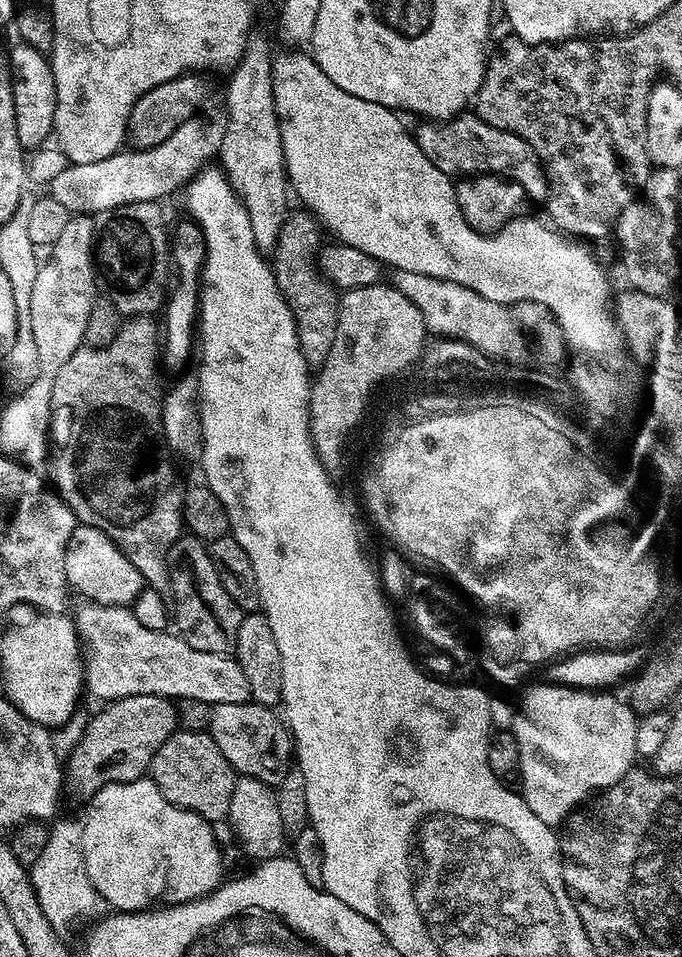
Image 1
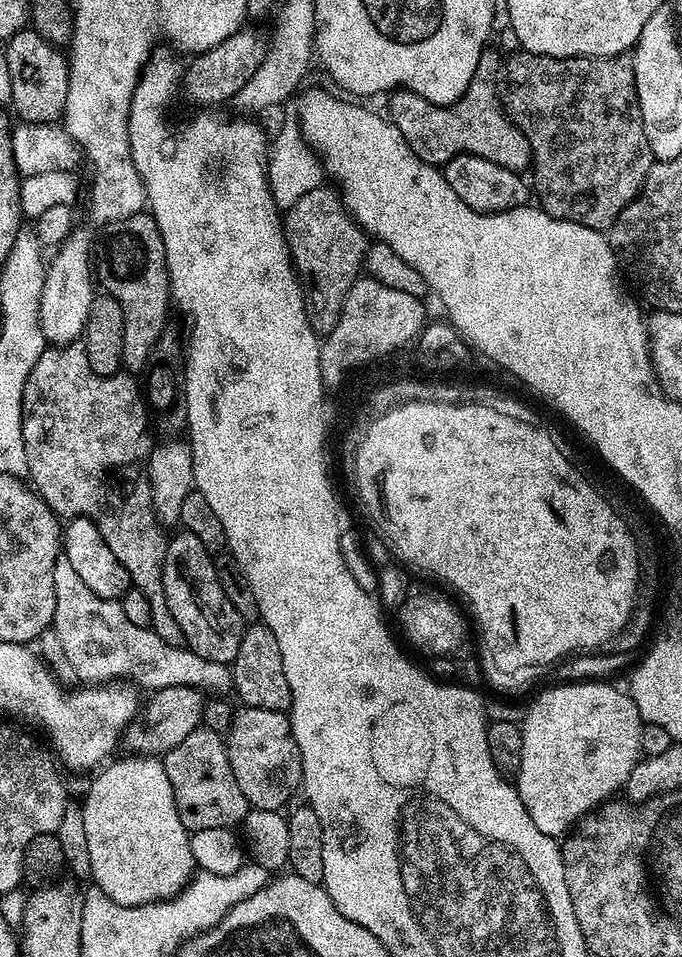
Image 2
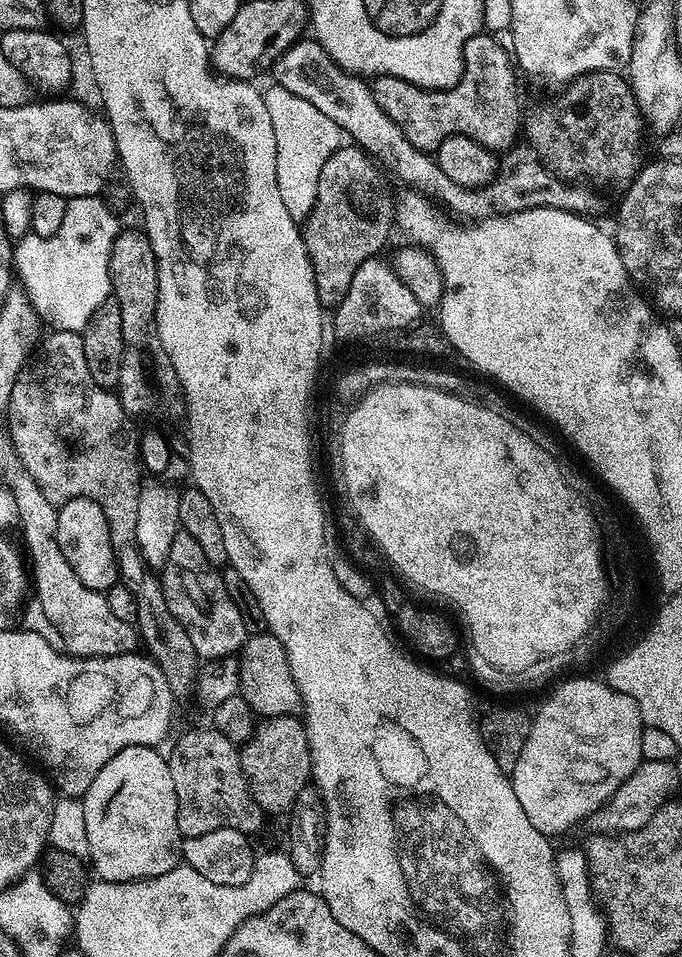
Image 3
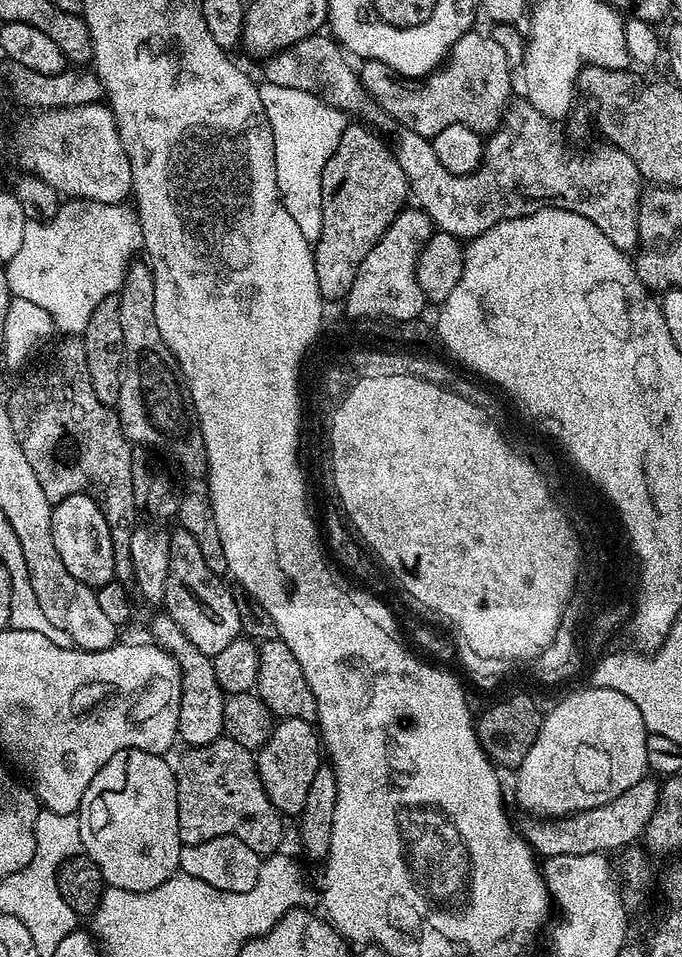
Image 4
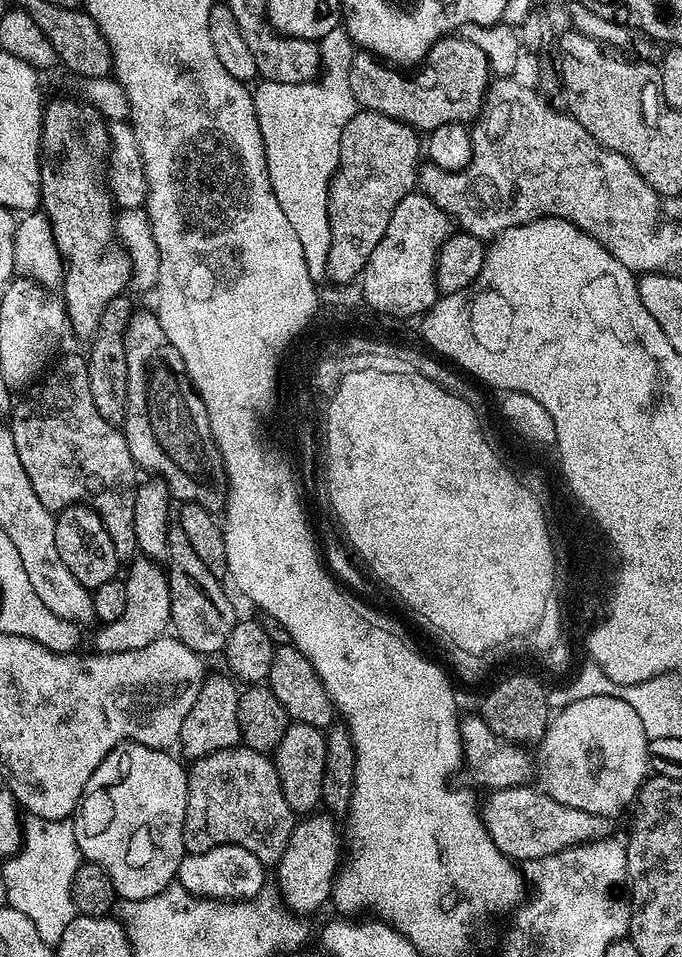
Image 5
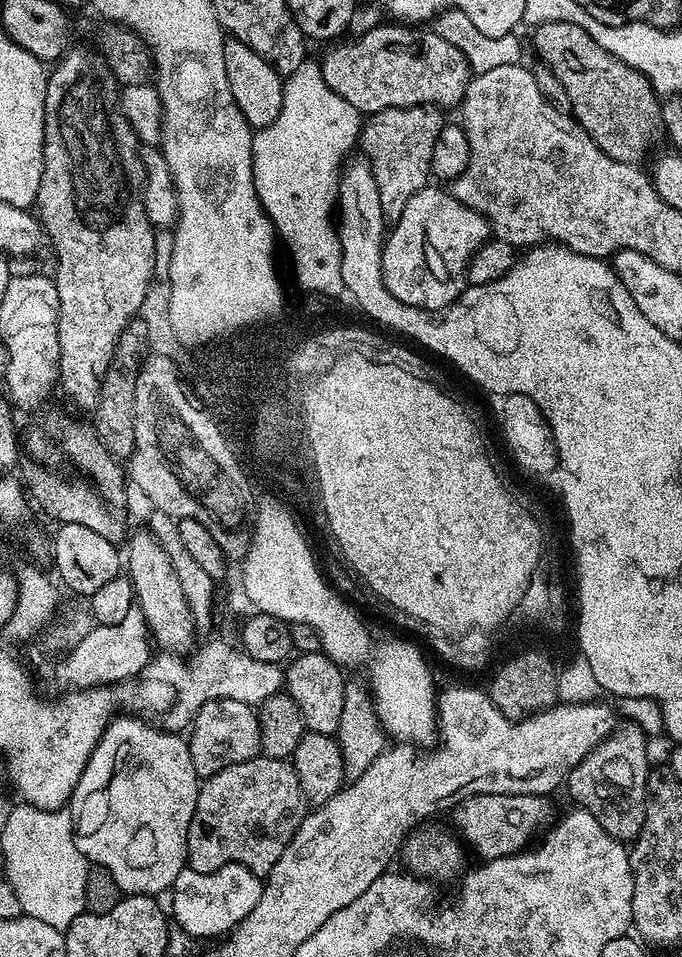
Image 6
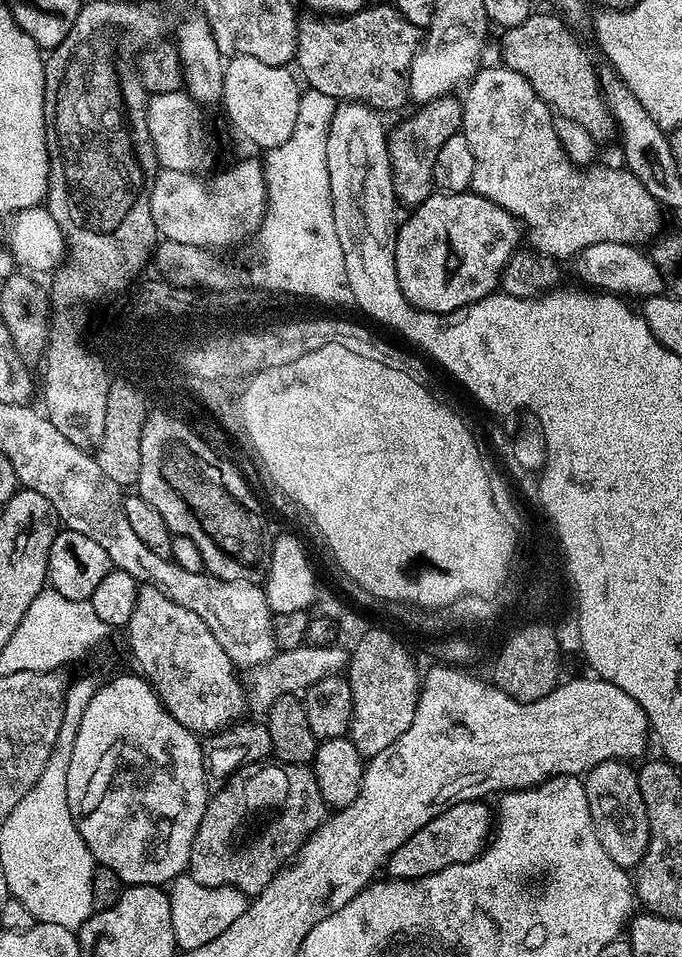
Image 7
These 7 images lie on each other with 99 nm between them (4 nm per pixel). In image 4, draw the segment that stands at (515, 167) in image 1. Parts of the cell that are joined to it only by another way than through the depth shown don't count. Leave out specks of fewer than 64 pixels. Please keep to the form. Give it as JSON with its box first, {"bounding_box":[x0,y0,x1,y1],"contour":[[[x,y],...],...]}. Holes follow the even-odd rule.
{"bounding_box":[358,30,514,138],"contour":[[[479,30],[458,38],[448,51],[448,59],[423,78],[401,78],[377,60],[363,61],[358,75],[368,95],[391,120],[425,138],[438,135],[446,126],[470,126],[475,132],[491,134],[513,99],[514,76],[508,71],[506,54],[496,39],[483,36]]]}

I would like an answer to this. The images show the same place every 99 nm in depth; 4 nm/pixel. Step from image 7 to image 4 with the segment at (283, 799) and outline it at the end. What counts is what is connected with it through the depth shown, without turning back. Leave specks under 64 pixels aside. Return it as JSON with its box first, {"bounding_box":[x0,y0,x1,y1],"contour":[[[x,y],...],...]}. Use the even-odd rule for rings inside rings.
{"bounding_box":[175,738,285,858],"contour":[[[227,738],[206,746],[189,747],[188,753],[175,765],[178,790],[178,830],[180,843],[197,844],[210,838],[233,836],[261,858],[281,851],[285,817],[270,802],[256,769],[256,757]]]}

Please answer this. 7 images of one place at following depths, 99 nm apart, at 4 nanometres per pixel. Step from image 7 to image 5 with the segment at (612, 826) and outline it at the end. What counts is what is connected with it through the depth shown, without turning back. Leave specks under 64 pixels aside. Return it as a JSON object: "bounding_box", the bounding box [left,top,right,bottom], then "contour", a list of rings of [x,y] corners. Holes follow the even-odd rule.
{"bounding_box":[539,696,650,818],"contour":[[[599,696],[598,698],[584,698],[576,700],[570,706],[559,709],[551,717],[550,723],[546,731],[544,731],[544,739],[539,741],[540,760],[544,763],[544,773],[540,776],[539,787],[550,798],[554,798],[558,802],[562,802],[562,806],[570,806],[574,810],[586,810],[595,816],[610,816],[613,818],[619,817],[618,814],[627,806],[628,803],[635,801],[640,795],[640,790],[644,786],[644,781],[650,772],[650,757],[648,754],[648,735],[642,726],[642,721],[638,719],[638,713],[617,696]]]}

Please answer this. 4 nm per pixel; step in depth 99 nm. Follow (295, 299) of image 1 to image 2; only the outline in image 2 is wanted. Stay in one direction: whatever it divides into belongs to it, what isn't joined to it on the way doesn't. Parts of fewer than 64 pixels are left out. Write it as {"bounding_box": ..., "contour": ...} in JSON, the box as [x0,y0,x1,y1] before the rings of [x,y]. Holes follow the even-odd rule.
{"bounding_box":[282,186,370,334],"contour":[[[321,186],[310,190],[310,194],[302,194],[302,198],[283,213],[282,223],[288,255],[304,290],[306,318],[317,334],[326,334],[334,330],[346,302],[346,294],[361,275],[370,237],[353,220],[339,191],[332,186]]]}

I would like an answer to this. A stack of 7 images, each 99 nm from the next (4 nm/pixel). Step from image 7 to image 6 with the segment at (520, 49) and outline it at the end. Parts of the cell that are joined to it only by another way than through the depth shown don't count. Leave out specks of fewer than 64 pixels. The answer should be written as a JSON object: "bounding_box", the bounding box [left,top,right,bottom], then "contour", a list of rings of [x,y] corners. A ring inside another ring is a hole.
{"bounding_box":[532,22,662,165],"contour":[[[546,22],[545,24],[535,25],[534,31],[536,32],[532,36],[532,44],[536,47],[536,52],[540,57],[538,57],[539,63],[544,64],[550,70],[557,75],[557,78],[562,82],[563,89],[566,90],[566,95],[570,100],[571,115],[574,117],[576,123],[581,124],[586,130],[586,134],[590,134],[590,138],[596,145],[602,149],[607,156],[614,158],[618,162],[623,164],[634,164],[639,165],[641,163],[640,159],[651,150],[656,144],[656,139],[661,139],[662,136],[662,125],[660,123],[660,105],[661,101],[658,99],[656,92],[653,91],[651,83],[648,81],[647,77],[639,72],[638,69],[632,69],[630,66],[621,62],[618,57],[614,54],[608,53],[598,46],[597,42],[594,42],[593,38],[590,38],[590,34],[582,30],[581,26],[574,26],[574,22]]]}

